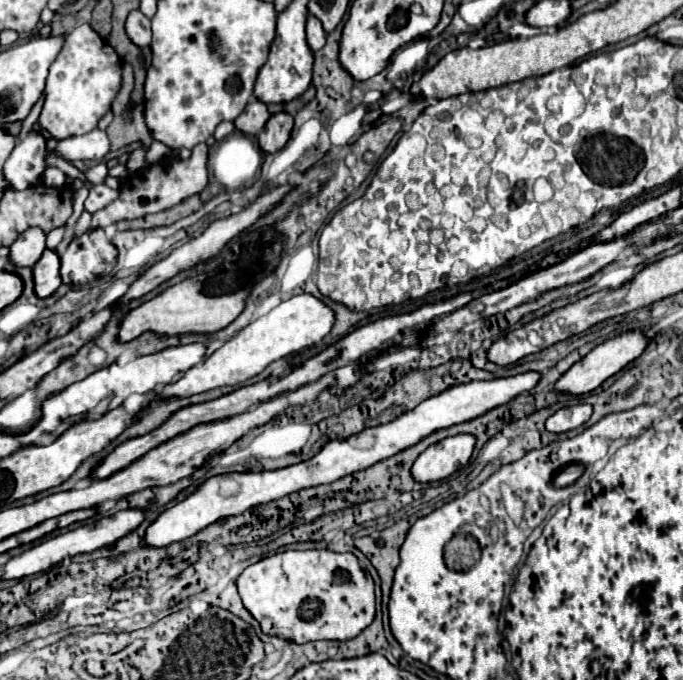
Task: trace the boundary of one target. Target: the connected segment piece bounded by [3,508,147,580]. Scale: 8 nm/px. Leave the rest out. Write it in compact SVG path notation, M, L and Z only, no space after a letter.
M121 510L121 512L115 512L111 516L101 516L99 520L95 522L89 522L85 526L79 526L75 530L69 530L69 532L63 532L59 536L53 536L37 546L33 546L31 550L27 550L25 554L21 556L15 556L7 562L5 566L5 576L7 580L19 580L23 576L31 576L31 574L39 574L39 572L45 572L49 570L51 566L63 562L65 558L73 558L77 554L85 554L85 552L93 552L93 550L99 550L101 546L111 546L113 542L117 542L117 538L123 538L125 534L131 534L133 530L137 530L137 526L143 522L145 518L145 512L147 510Z

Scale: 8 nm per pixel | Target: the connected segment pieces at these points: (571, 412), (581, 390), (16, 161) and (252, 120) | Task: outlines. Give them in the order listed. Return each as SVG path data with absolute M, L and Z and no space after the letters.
M577 404L577 406L569 406L569 408L561 408L557 410L553 416L547 418L545 428L549 432L561 434L561 432L569 432L575 430L579 426L583 426L589 418L591 418L591 406L589 404Z
M621 332L609 340L605 340L603 344L599 344L597 348L593 348L585 358L581 358L577 364L573 364L557 382L555 382L555 390L563 392L563 394L571 394L571 396L581 396L581 394L589 394L595 388L599 388L609 376L617 374L619 370L623 370L629 362L633 362L637 356L641 356L641 352L645 350L645 346L649 344L649 338L645 332Z
M29 132L25 140L21 140L11 156L7 158L3 166L5 182L9 182L9 190L25 190L29 186L39 184L39 176L47 166L57 166L59 170L65 172L67 178L79 178L87 180L85 174L75 166L57 158L55 154L47 156L45 150L45 140L37 132Z
M251 98L249 104L245 106L245 110L233 120L233 124L239 132L249 134L249 136L257 136L263 130L267 120L269 120L267 106L263 102L259 102L257 98Z

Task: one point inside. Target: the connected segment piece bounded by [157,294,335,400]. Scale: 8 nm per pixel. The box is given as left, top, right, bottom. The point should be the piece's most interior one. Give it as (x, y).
(301, 321)

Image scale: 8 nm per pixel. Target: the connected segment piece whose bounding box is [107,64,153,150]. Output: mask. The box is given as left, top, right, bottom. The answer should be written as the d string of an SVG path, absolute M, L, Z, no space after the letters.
M123 64L123 86L113 102L113 122L107 126L107 136L111 140L111 150L121 150L133 142L141 142L143 146L151 146L153 138L143 120L143 106L135 106L129 110L129 96L133 90L133 68Z

